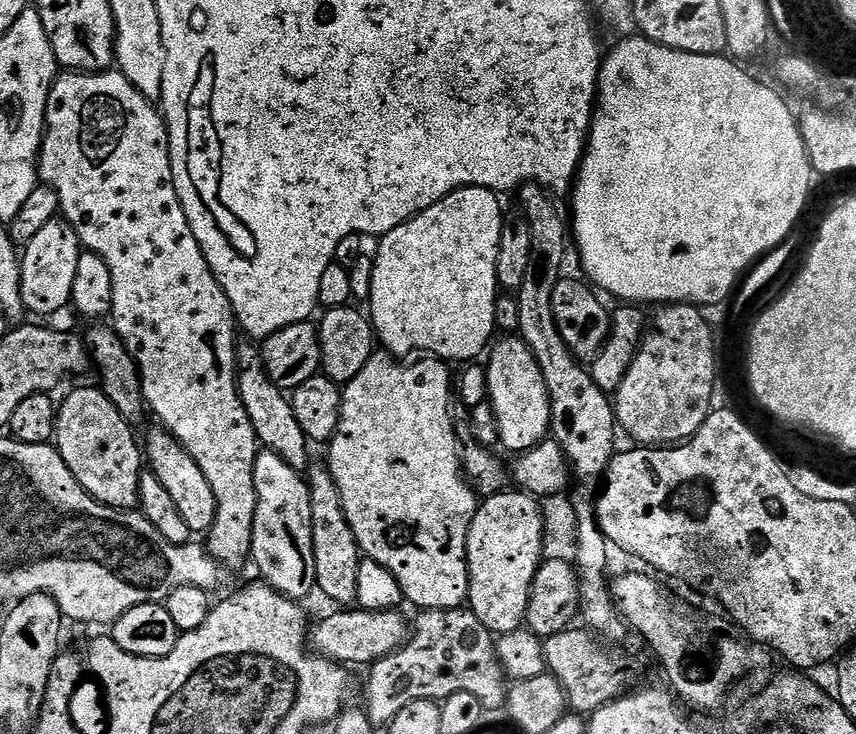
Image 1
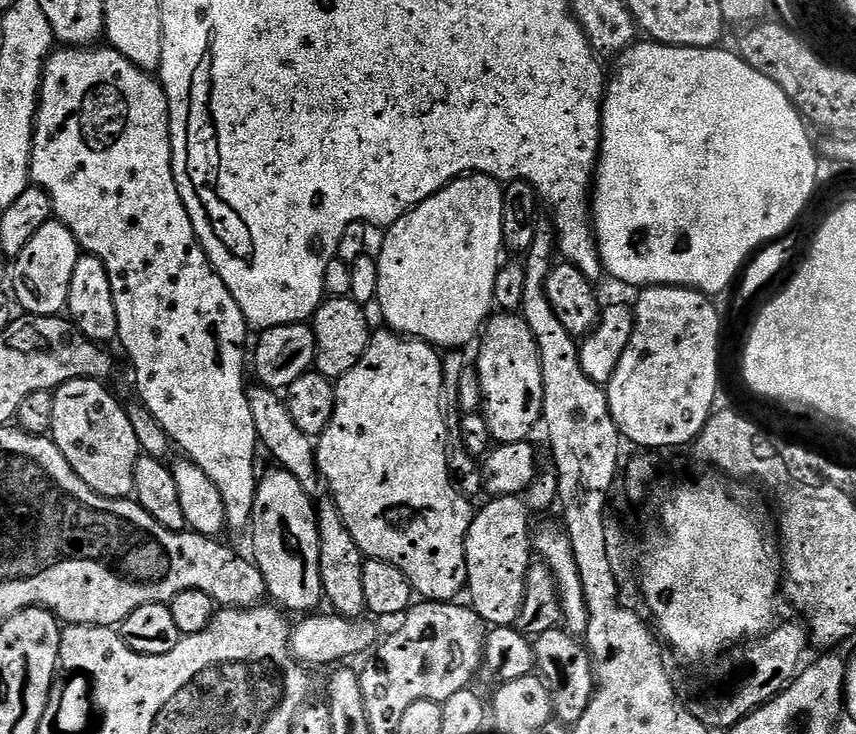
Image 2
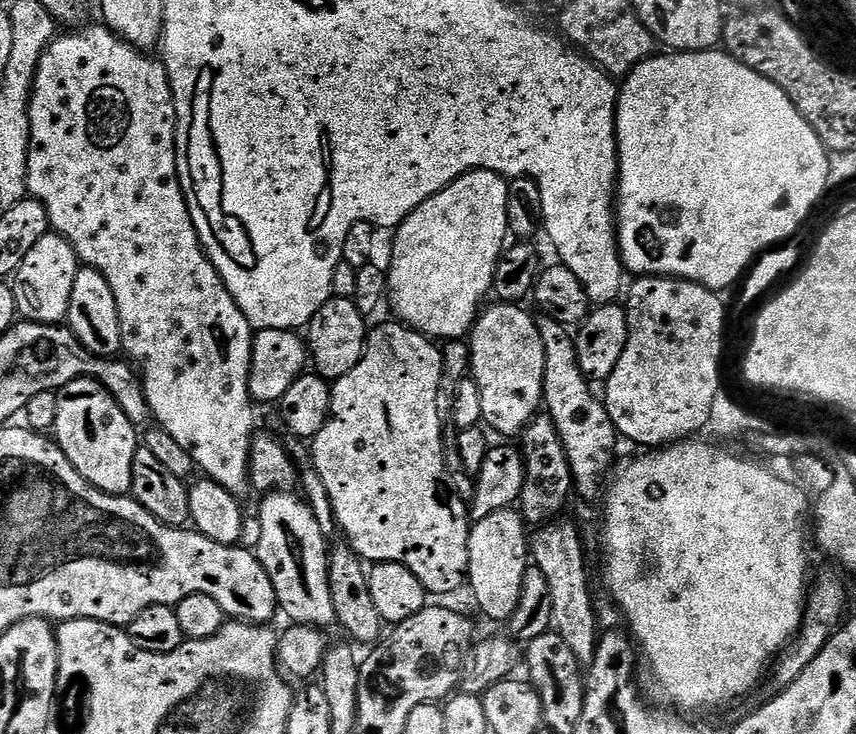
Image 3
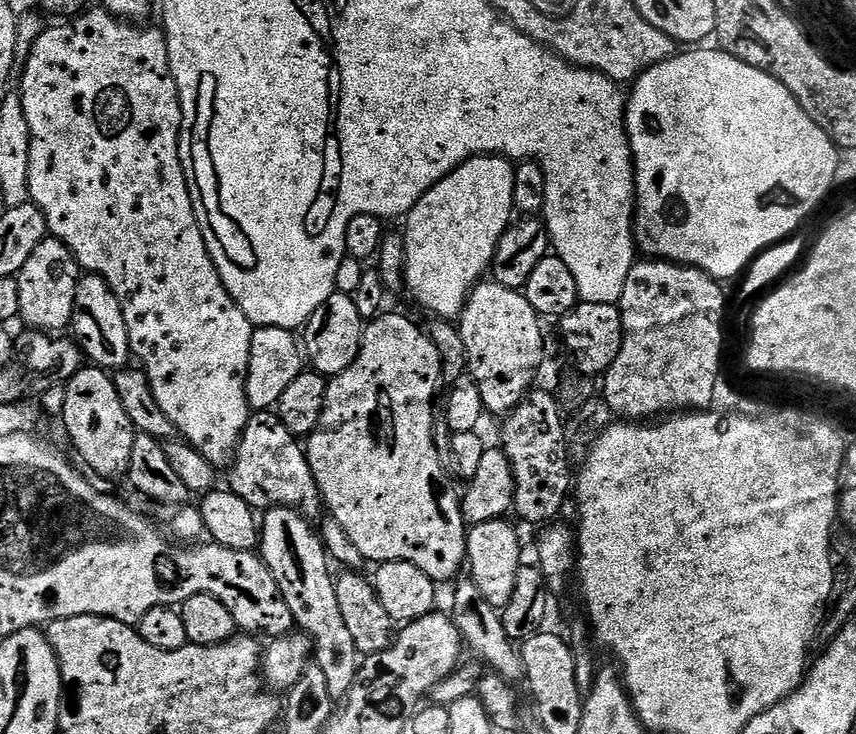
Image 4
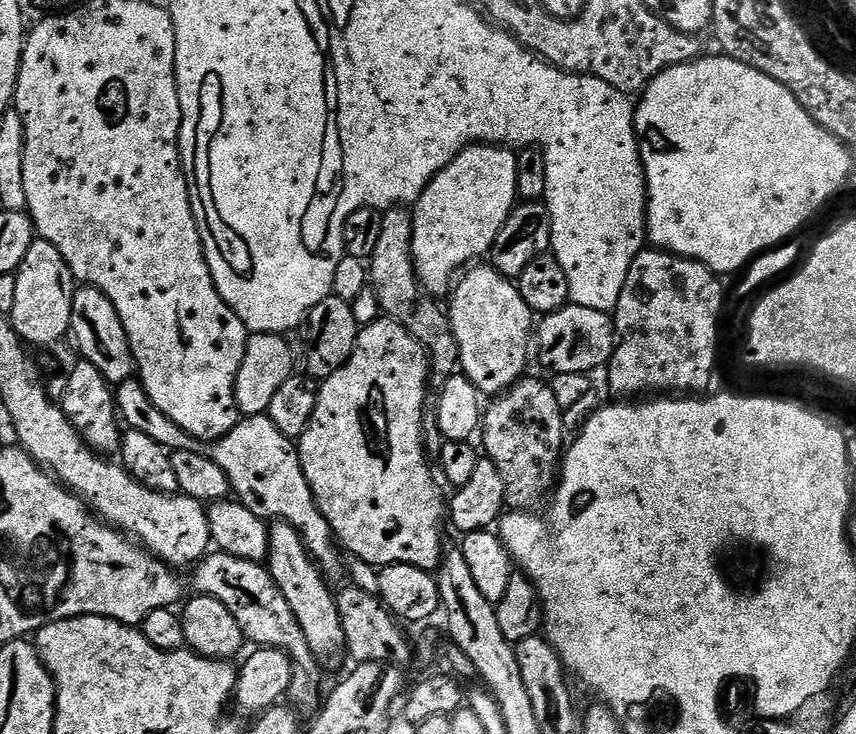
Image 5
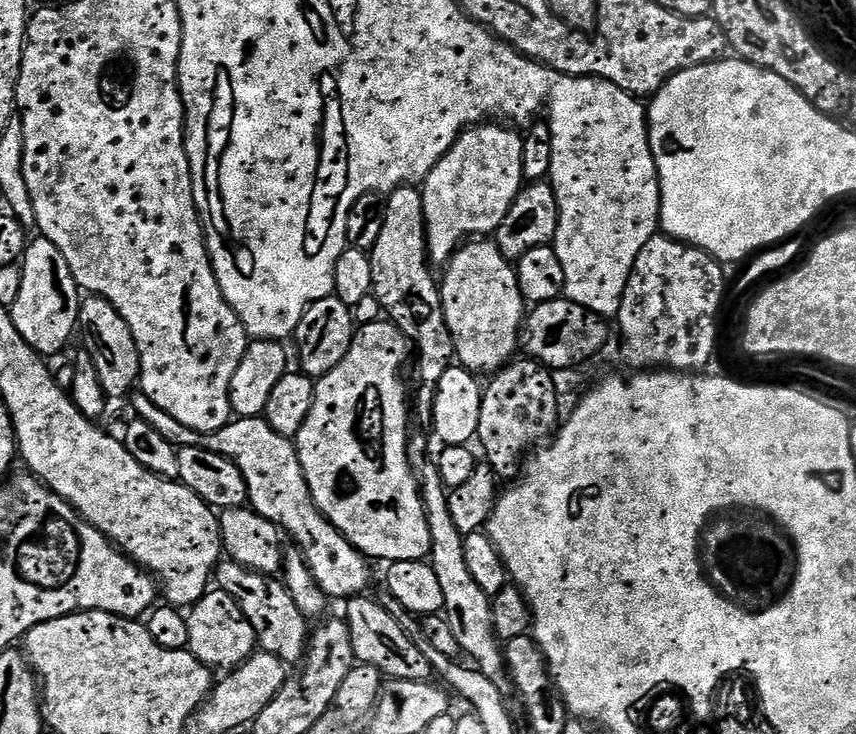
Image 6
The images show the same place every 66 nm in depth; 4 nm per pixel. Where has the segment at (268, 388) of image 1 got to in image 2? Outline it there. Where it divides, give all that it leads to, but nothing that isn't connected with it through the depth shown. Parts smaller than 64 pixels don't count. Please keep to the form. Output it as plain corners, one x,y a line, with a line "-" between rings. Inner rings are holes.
263,386
255,387
254,389
251,387
247,393
259,443
278,460
277,465
283,471
294,474
294,478
313,501
325,499
328,494
327,485
323,483
323,477
317,466
313,439
298,430
298,426
290,417
287,403
277,391

